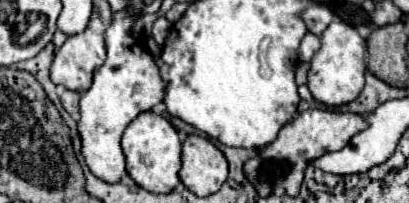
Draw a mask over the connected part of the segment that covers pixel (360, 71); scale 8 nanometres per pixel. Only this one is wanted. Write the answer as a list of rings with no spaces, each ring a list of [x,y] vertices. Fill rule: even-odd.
[[[334,20],[324,34],[320,36],[320,50],[312,58],[312,68],[308,72],[308,88],[316,102],[322,102],[330,108],[348,104],[358,98],[364,88],[366,74],[366,42],[362,36],[342,20]]]

